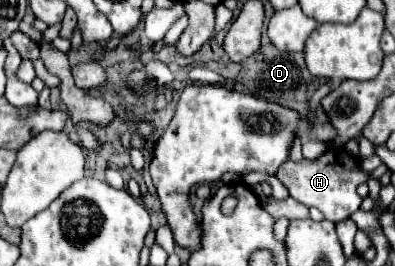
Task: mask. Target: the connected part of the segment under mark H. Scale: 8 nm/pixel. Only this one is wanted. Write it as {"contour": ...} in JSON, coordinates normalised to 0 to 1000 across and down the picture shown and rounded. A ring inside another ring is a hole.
{"contour":[[[830,560],[805,598],[765,598],[754,613],[724,605],[699,643],[699,665],[729,703],[734,741],[754,748],[759,763],[785,763],[785,778],[815,793],[820,823],[861,838],[911,786],[916,748],[901,726],[901,703],[911,688],[927,688],[937,658],[911,628],[906,590],[876,575],[871,560]]]}

